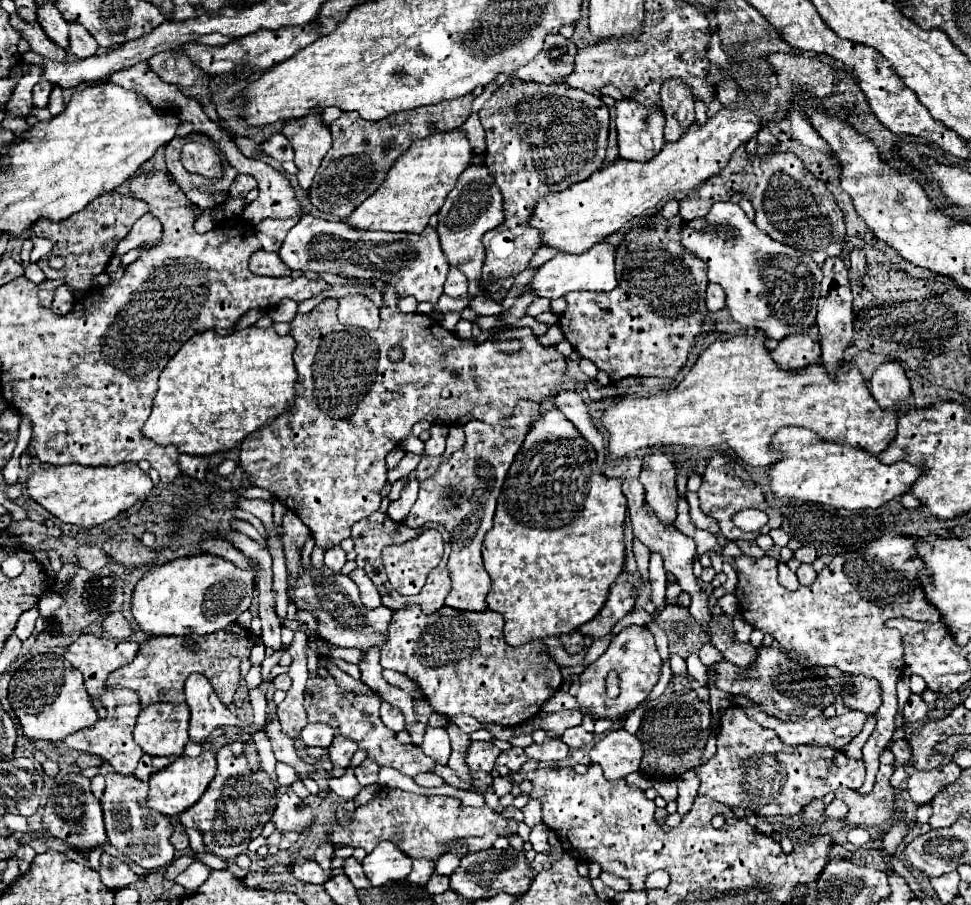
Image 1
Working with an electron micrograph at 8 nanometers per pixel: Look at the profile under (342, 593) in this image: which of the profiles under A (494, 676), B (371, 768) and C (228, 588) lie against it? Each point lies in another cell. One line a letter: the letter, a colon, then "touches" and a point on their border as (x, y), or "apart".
A: touches (387, 630)
B: apart
C: apart

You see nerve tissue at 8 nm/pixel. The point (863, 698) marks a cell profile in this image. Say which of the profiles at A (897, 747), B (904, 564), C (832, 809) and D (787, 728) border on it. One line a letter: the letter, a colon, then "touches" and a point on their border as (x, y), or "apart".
A: apart
B: touches (878, 684)
C: apart
D: touches (860, 710)

